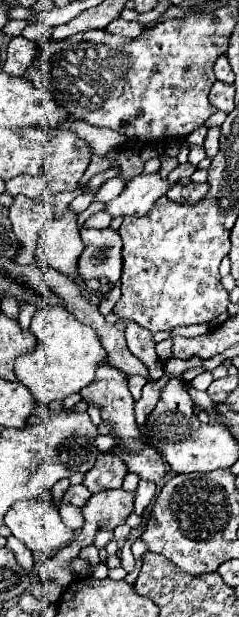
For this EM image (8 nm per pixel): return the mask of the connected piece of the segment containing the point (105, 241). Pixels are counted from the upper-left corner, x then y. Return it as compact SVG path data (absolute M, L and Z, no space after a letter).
M81 230L81 238L85 250L79 258L79 274L83 280L91 278L107 278L109 282L117 282L121 278L121 236L111 230Z

